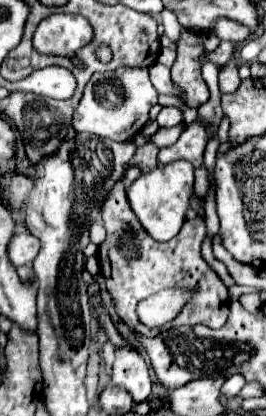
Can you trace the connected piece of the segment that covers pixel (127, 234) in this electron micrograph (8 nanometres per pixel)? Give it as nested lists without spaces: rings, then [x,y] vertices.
[[[118,182],[110,190],[110,196],[106,196],[106,200],[102,202],[102,222],[106,228],[106,240],[98,246],[100,274],[106,280],[106,288],[114,300],[118,316],[134,332],[150,338],[162,332],[158,328],[150,330],[138,322],[136,304],[164,288],[180,288],[192,292],[192,298],[182,308],[178,318],[170,322],[172,326],[206,324],[208,328],[222,328],[222,324],[228,320],[230,300],[228,300],[226,286],[222,284],[218,274],[204,262],[200,254],[200,244],[206,236],[206,224],[200,216],[186,220],[180,234],[174,236],[174,240],[156,242],[154,238],[148,236],[142,224],[138,224],[138,218],[134,216],[130,202],[126,200],[126,186],[124,182]]]

